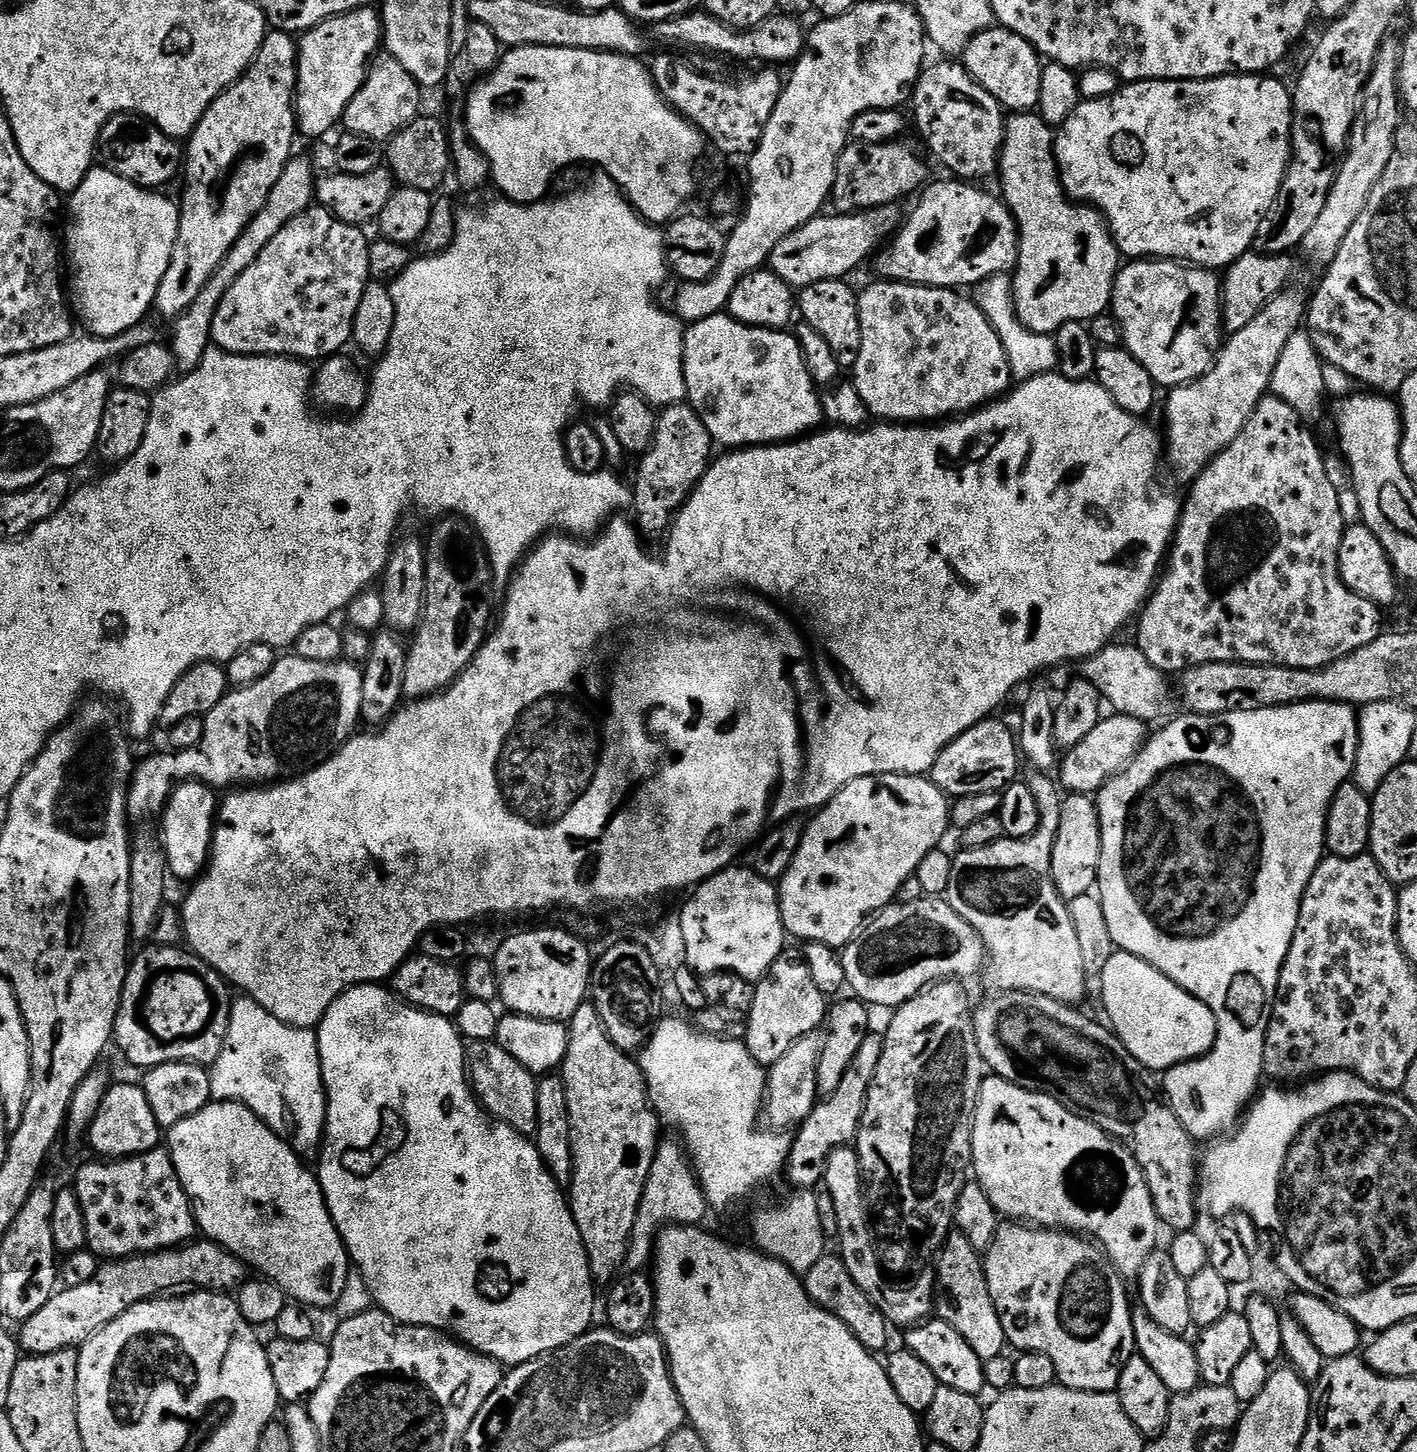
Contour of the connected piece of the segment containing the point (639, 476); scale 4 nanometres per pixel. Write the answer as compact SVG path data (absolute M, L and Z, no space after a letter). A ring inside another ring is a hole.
M669 404L657 415L654 442L648 451L639 457L640 469L636 472L636 484L632 488L632 503L634 505L635 523L645 537L667 534L676 523L676 514L684 507L684 503L692 497L693 490L700 479L706 474L709 464L714 459L714 441L710 430L706 430L706 422L692 409L691 404Z

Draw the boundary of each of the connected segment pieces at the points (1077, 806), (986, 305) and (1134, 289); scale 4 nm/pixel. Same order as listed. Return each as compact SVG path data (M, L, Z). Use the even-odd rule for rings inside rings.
M1068 794L1061 799L1062 818L1058 822L1058 838L1052 847L1052 877L1058 894L1065 902L1081 898L1097 887L1102 858L1102 830L1092 796Z
M1011 275L992 276L989 280L981 282L975 292L976 305L986 314L986 318L994 326L998 338L1002 338L1002 346L1006 350L1006 358L1010 362L1013 381L1023 382L1035 376L1044 376L1047 372L1057 371L1058 350L1055 339L1048 334L1032 332L1016 316Z
M1140 258L1125 263L1116 274L1110 311L1122 326L1123 347L1146 366L1150 378L1154 378L1156 385L1164 390L1179 388L1181 384L1190 384L1206 375L1226 339L1222 319L1222 280L1210 268L1163 258Z

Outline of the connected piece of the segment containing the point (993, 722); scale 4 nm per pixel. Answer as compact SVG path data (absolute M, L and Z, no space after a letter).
M997 718L978 722L966 730L954 742L950 742L938 754L930 773L930 779L945 796L969 796L987 792L1003 792L1009 784L1017 779L1016 771L1022 768L1022 757L1017 737Z

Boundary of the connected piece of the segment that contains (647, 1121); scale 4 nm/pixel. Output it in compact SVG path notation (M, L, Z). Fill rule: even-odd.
M591 1002L578 1006L567 1026L568 1053L562 1075L570 1110L570 1207L578 1234L582 1234L592 1279L597 1285L608 1286L624 1267L643 1188L662 1140L662 1125L652 1109L639 1063L610 1042L596 1007Z

